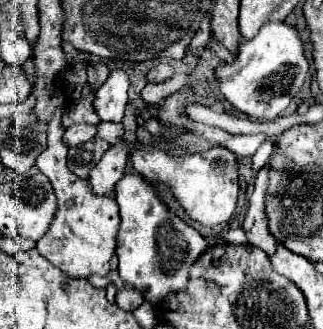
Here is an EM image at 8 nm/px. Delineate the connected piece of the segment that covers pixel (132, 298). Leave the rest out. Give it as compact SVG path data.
M123 287L117 291L117 297L115 297L115 303L121 307L121 309L127 309L127 311L135 311L141 303L143 303L143 295L137 293L135 289L131 287Z

